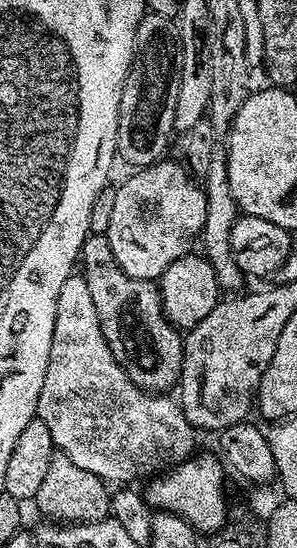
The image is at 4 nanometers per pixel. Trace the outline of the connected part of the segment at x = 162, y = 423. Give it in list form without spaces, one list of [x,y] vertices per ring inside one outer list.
[[[72,274],[65,282],[65,286],[61,286],[61,294],[57,294],[57,314],[53,322],[53,346],[49,346],[49,366],[45,370],[45,382],[41,382],[41,394],[37,398],[37,406],[35,411],[37,419],[45,422],[45,426],[49,426],[49,434],[53,434],[53,442],[56,449],[65,453],[69,458],[73,458],[73,462],[77,462],[77,466],[82,466],[85,470],[89,470],[89,474],[97,474],[104,482],[112,482],[111,480],[123,480],[119,482],[127,482],[130,476],[147,476],[154,477],[156,474],[166,472],[167,469],[175,467],[181,461],[190,459],[194,453],[196,429],[184,418],[181,412],[173,414],[155,414],[154,400],[148,393],[129,391],[129,381],[123,368],[114,360],[113,354],[106,344],[105,338],[102,336],[101,326],[97,318],[96,307],[93,306],[92,295],[82,275]]]

